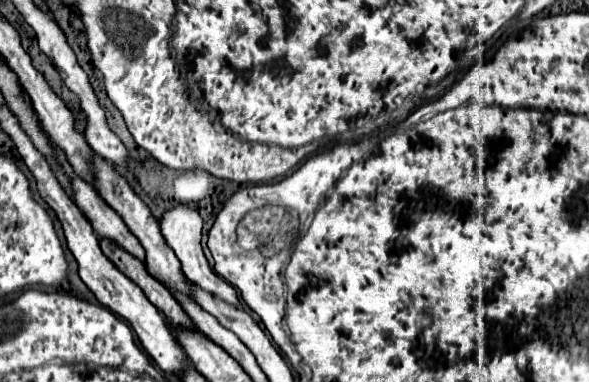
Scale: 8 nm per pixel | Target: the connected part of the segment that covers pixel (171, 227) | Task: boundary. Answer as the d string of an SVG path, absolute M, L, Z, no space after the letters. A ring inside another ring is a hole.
M176 205L176 207L172 207L170 211L164 213L164 217L160 221L160 229L162 229L162 235L164 235L166 243L172 247L172 251L180 259L182 271L186 273L186 279L190 283L194 283L202 291L206 291L206 293L210 293L210 295L214 295L214 297L218 297L218 299L234 305L234 307L240 307L236 289L230 283L226 283L222 277L218 277L210 269L210 265L208 265L208 261L206 261L206 257L202 253L202 247L200 247L200 239L202 239L202 217L198 215L198 211L186 207L186 205Z

